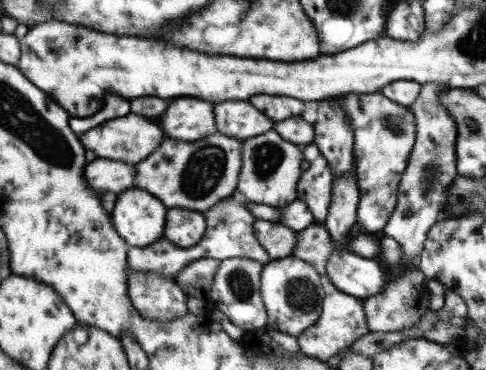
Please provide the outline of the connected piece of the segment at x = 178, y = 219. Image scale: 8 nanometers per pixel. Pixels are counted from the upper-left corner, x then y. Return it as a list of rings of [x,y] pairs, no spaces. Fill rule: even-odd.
[[[172,207],[166,211],[164,238],[174,247],[187,248],[196,245],[204,235],[204,213]]]

